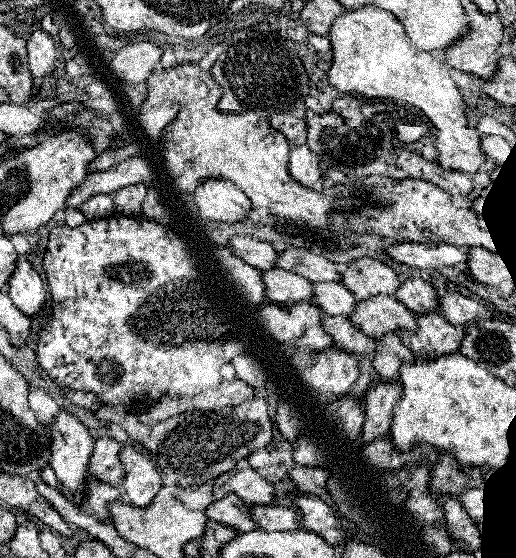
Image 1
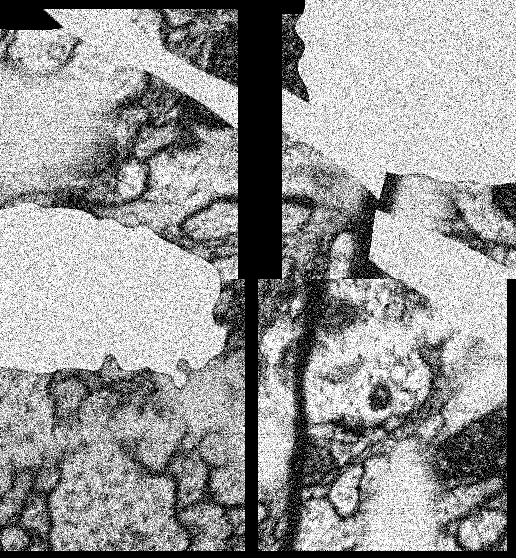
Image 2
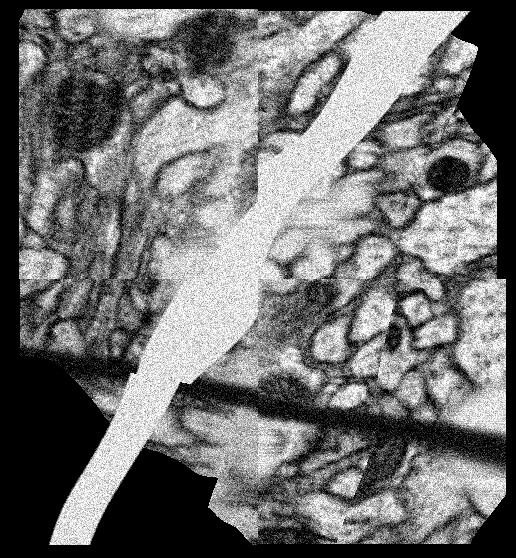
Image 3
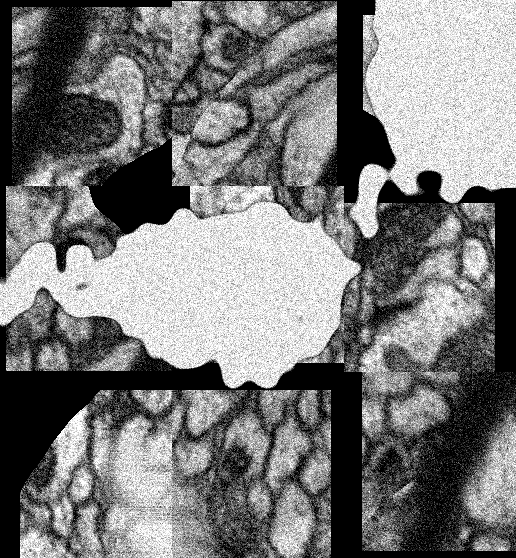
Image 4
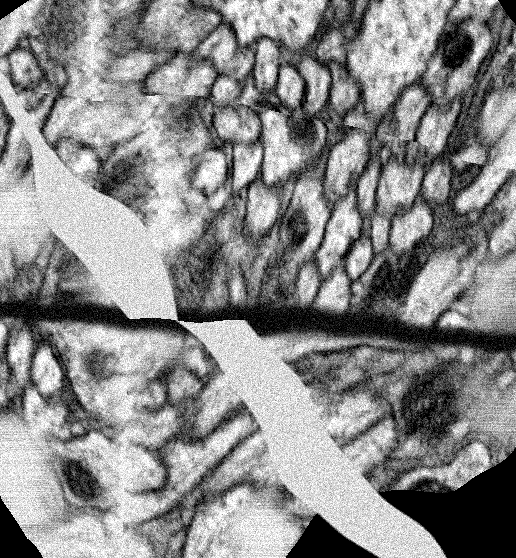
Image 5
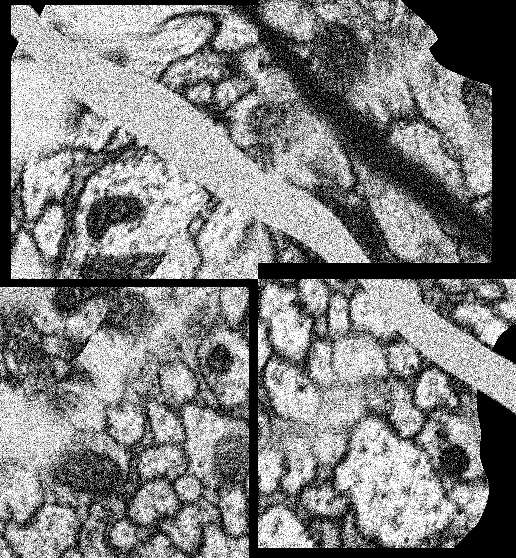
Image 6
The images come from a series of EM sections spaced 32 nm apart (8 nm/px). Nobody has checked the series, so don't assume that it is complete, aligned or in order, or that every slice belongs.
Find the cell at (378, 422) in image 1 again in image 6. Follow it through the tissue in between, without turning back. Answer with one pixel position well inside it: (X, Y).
(328, 445)

